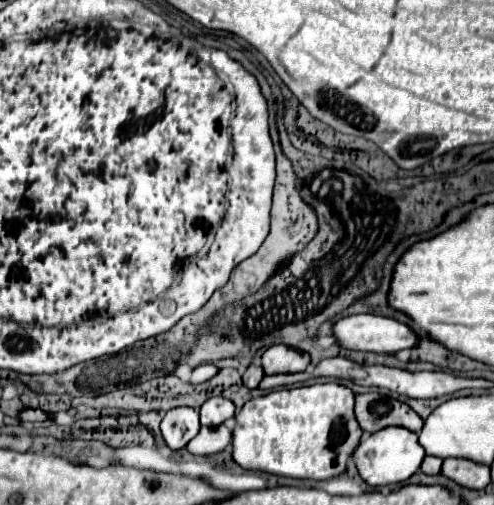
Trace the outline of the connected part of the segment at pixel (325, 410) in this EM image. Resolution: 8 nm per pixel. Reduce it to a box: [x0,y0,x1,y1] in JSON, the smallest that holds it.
[233,383,361,479]

